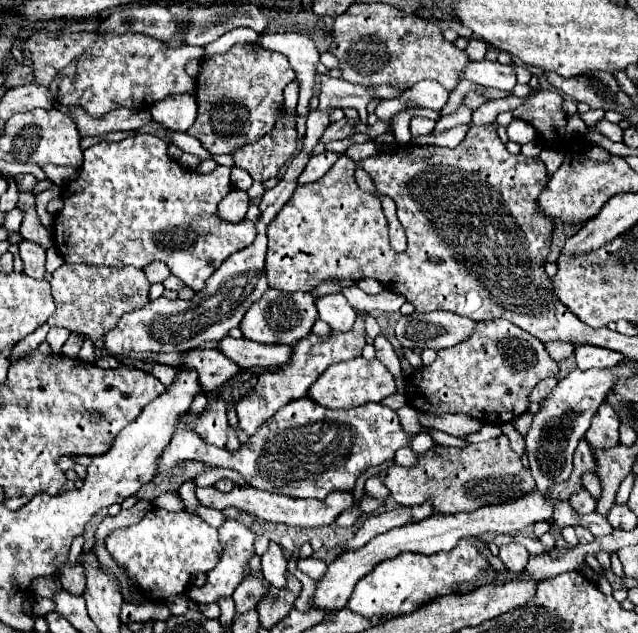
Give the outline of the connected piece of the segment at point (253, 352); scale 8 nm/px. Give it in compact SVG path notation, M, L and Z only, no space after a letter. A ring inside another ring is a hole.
M223 337L217 347L225 357L235 361L241 369L253 369L253 367L279 367L289 361L291 347L289 345L261 345L247 339L233 339Z

